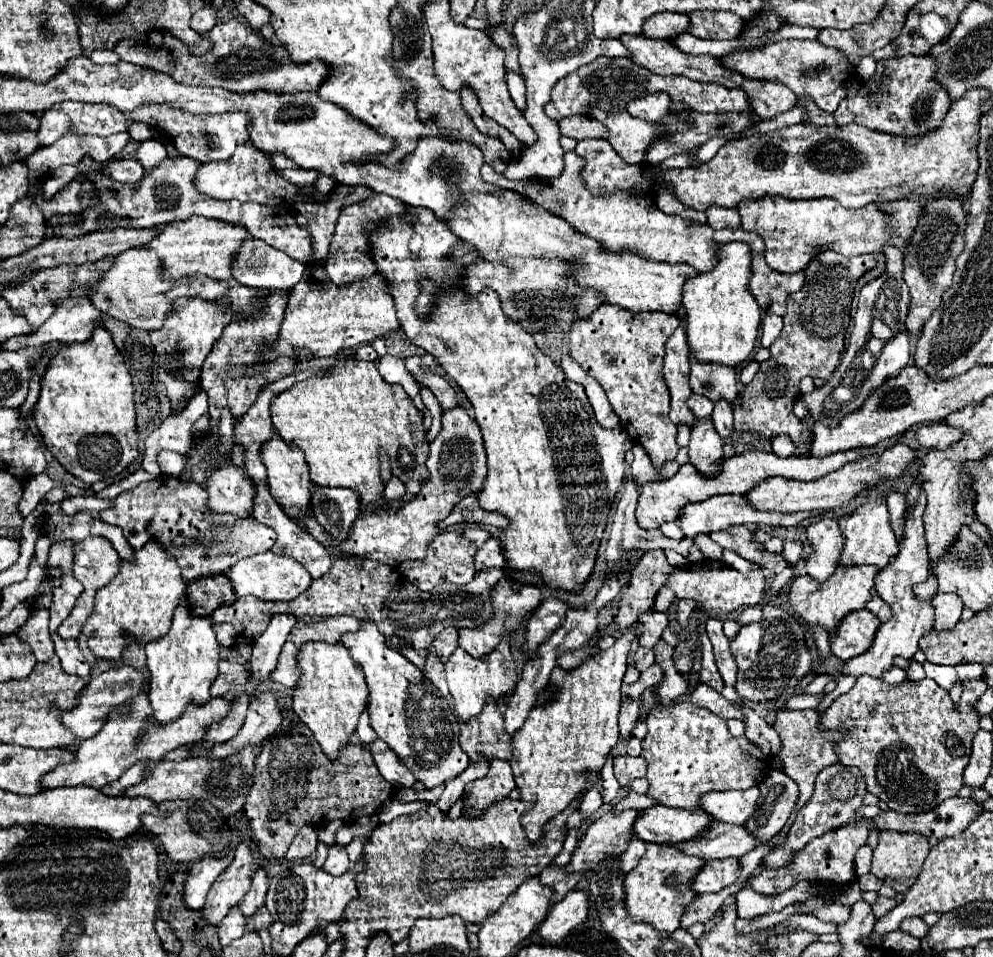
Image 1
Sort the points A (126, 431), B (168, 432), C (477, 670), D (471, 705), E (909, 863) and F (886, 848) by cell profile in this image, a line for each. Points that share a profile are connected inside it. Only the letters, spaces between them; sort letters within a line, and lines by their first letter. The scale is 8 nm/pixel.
A
B
C D
E F

